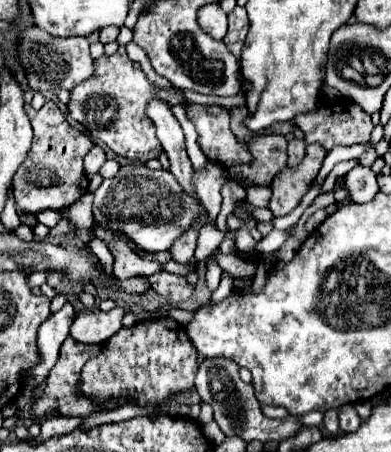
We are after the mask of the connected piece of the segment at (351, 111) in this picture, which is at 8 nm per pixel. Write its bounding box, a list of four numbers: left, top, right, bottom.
[294,100,374,150]

